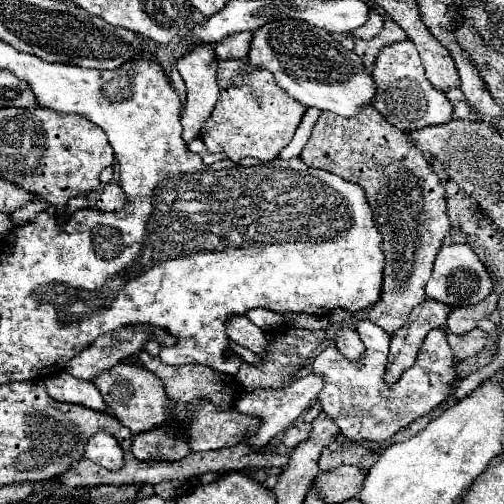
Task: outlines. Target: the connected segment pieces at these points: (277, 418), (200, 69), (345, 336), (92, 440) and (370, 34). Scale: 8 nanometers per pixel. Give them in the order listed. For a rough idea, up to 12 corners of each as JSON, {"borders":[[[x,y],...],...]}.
{"borders":[[[317,375],[283,389],[257,389],[237,401],[261,419],[249,445],[261,449],[315,405]],[[211,43],[175,61],[187,85],[183,139],[197,137],[219,99]],[[341,327],[335,345],[349,359],[359,359],[363,343],[353,327]],[[105,431],[89,437],[85,457],[121,469],[121,447]],[[377,9],[369,11],[369,19],[353,37],[373,39],[383,27],[383,17]]]}

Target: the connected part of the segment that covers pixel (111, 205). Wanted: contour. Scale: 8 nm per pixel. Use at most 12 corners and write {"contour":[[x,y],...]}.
{"contour":[[115,181],[97,195],[97,209],[117,211],[125,203],[125,193]]}

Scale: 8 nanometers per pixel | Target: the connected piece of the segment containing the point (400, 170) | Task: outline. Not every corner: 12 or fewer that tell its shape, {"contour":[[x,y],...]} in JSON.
{"contour":[[371,105],[321,111],[301,159],[365,189],[385,247],[369,321],[427,299],[441,179]]}

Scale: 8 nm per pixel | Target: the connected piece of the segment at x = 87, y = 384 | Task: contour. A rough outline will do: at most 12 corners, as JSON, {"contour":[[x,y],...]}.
{"contour":[[69,373],[45,379],[55,401],[77,403],[93,411],[107,405],[91,381]]}

